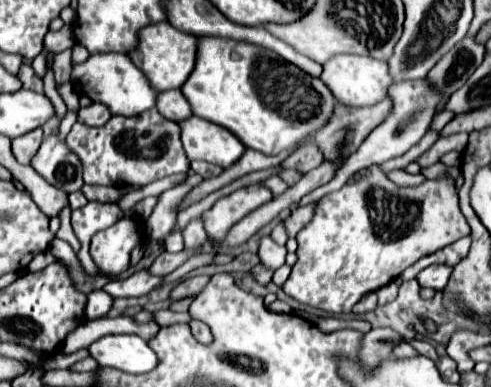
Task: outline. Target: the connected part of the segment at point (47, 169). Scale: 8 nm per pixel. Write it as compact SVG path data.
M54 131L52 137L42 141L42 147L32 157L30 167L50 185L66 193L80 191L84 185L82 163L76 155L70 155L70 149L64 141L58 141L58 131Z

